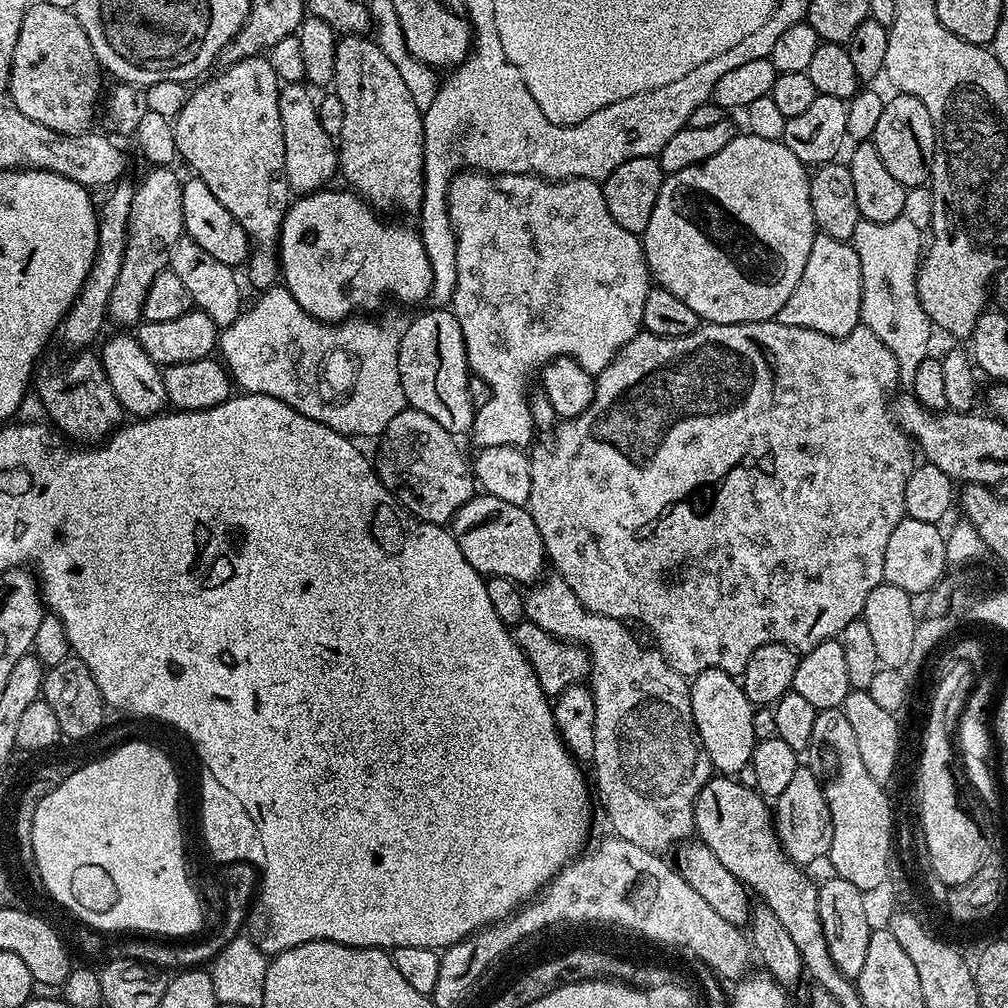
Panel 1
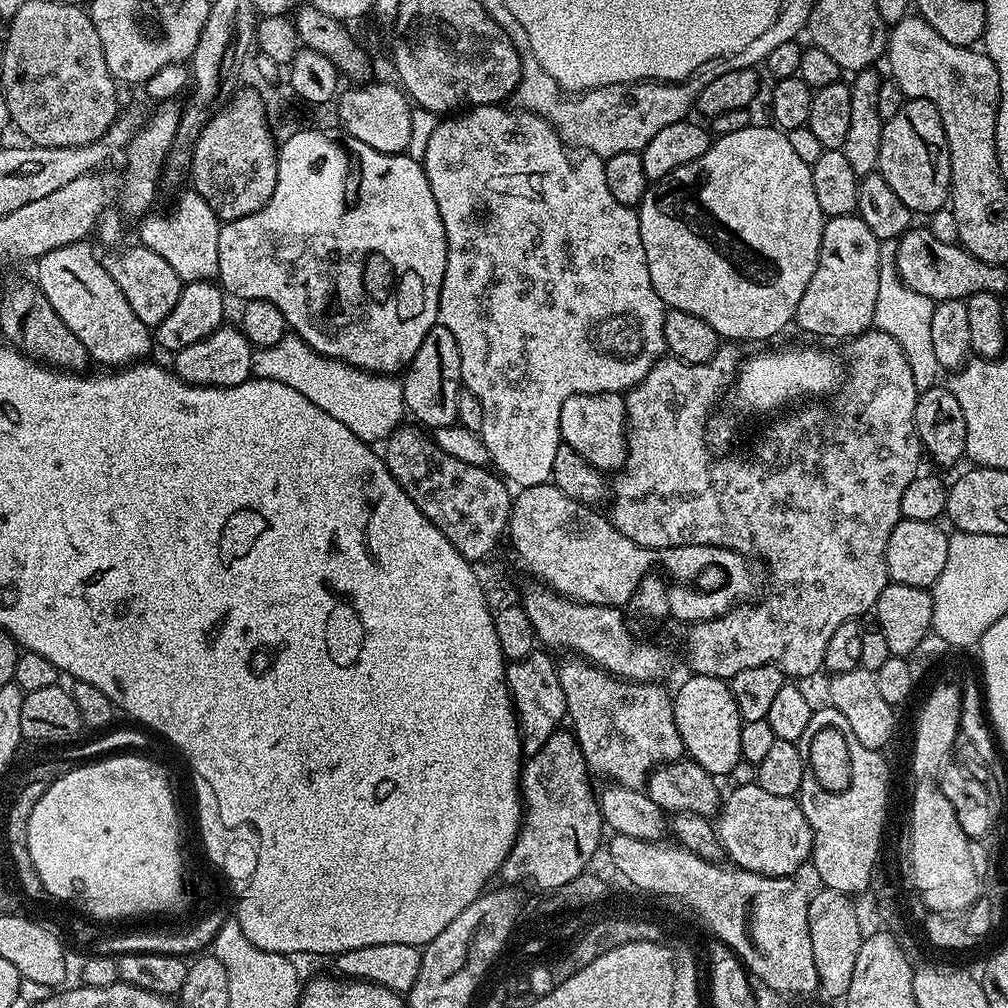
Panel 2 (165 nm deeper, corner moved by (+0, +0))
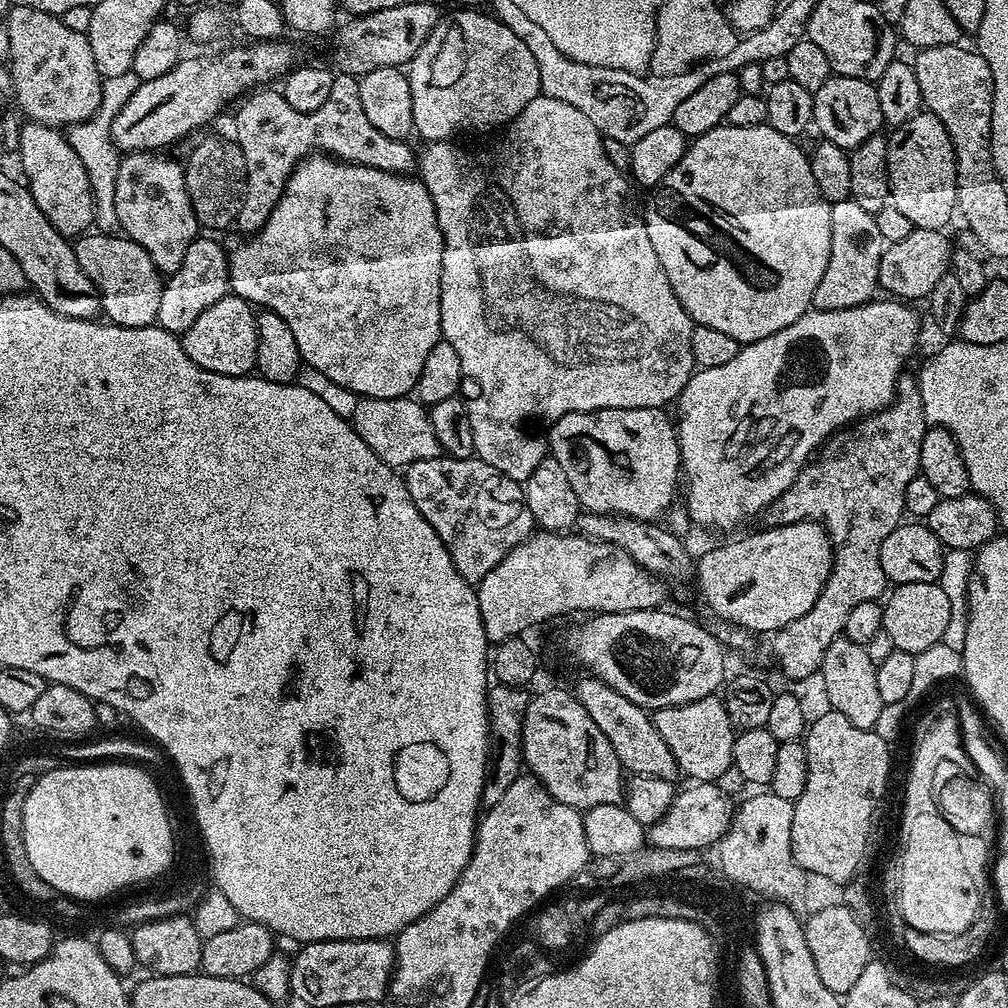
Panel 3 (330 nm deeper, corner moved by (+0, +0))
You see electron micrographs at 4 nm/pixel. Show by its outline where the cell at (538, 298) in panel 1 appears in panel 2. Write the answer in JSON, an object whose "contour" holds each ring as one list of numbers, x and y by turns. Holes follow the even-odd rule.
{"contour":[[477,104,441,119,444,121,429,134,428,141,424,144,422,163,426,178,430,182,430,190,434,190,434,202,438,202,438,214,442,218,442,226,446,230,446,242,448,243,448,257,446,258,446,270,444,271,444,281,442,282,442,290,440,291,440,314,438,320,439,323,446,326,446,330,450,330,450,334,454,334,454,342,458,342,460,379,463,387,470,389,478,397,478,402,482,402,482,430,479,434,482,442,486,442,486,450,488,451,488,459,491,467,505,481,511,482,513,485,516,483,516,486,525,488,526,486,546,484,552,479,554,454,558,454,562,443,560,438,560,419,562,418,562,402,566,402,566,398,570,398,574,394,598,394,599,392,627,393,629,388,634,387,638,382,642,382,642,378,646,378,646,374,650,374,650,370,656,365,657,360,665,355,664,313,666,311,666,305,662,298,658,298,658,294,654,290,654,282,650,282,650,266,646,266,646,250,642,250,642,234,640,233,640,218,637,209,622,206,622,202,618,202,618,198,614,198,614,194,610,194,610,186,606,186,605,157,594,154,593,152,587,152,584,148,577,148,565,144,563,138,556,133,555,128,547,120,541,118,537,112,515,111,511,112,508,106,501,106,499,104]]}

